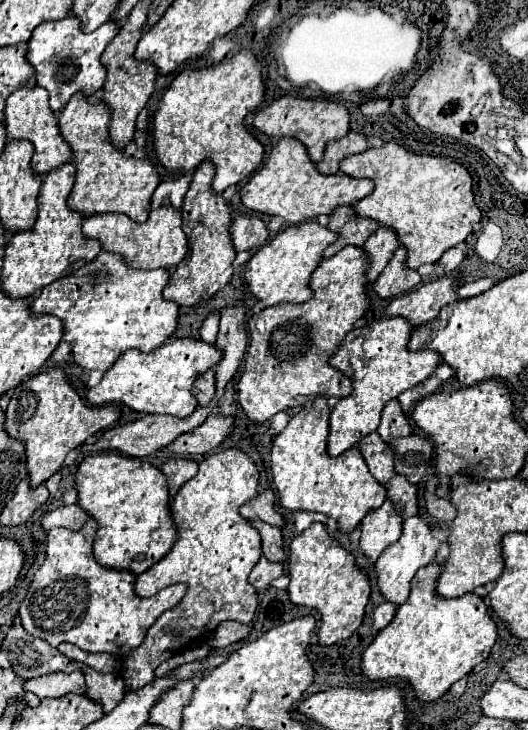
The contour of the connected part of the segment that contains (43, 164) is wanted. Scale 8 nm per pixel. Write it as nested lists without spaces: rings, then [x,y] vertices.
[[[32,87],[32,89],[16,89],[8,99],[6,99],[6,135],[8,139],[28,139],[34,145],[34,155],[30,161],[32,171],[36,175],[44,175],[48,171],[58,169],[60,165],[68,163],[72,157],[72,151],[68,143],[64,143],[60,129],[58,129],[58,119],[48,107],[48,93],[42,87]]]

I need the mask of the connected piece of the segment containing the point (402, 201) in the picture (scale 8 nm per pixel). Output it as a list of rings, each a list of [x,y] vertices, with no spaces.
[[[384,143],[382,147],[368,149],[360,155],[350,155],[340,163],[340,171],[344,175],[362,179],[368,177],[374,181],[374,191],[360,203],[356,203],[354,211],[358,217],[368,217],[378,221],[382,227],[392,229],[398,235],[400,245],[406,249],[406,267],[418,269],[424,263],[436,263],[440,255],[462,243],[470,233],[472,225],[480,221],[482,213],[474,203],[474,193],[472,193],[472,177],[470,173],[458,165],[452,159],[444,157],[432,157],[432,155],[416,155],[400,147],[398,143]]]

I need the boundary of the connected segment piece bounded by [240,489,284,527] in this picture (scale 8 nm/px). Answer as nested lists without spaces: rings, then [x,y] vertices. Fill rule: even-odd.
[[[266,489],[266,491],[258,493],[254,499],[246,501],[246,503],[240,507],[240,515],[242,515],[244,519],[256,519],[256,517],[258,517],[258,519],[262,519],[262,521],[268,523],[268,525],[282,527],[284,521],[282,521],[282,517],[276,513],[274,501],[276,501],[274,493],[272,493],[270,489]]]

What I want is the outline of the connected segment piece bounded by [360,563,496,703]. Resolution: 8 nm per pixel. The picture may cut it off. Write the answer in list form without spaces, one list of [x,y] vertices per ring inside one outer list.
[[[438,563],[426,565],[418,571],[418,575],[414,575],[406,603],[398,607],[394,621],[374,637],[370,647],[364,651],[362,663],[360,663],[362,673],[370,681],[388,681],[388,679],[396,677],[396,679],[410,683],[410,687],[414,689],[414,697],[422,703],[436,701],[450,689],[452,683],[466,677],[480,661],[484,661],[490,655],[490,649],[496,641],[496,623],[492,621],[490,611],[484,605],[484,599],[476,597],[474,593],[468,593],[464,597],[450,599],[450,601],[436,599],[436,595],[434,595],[436,575],[440,575]]]

